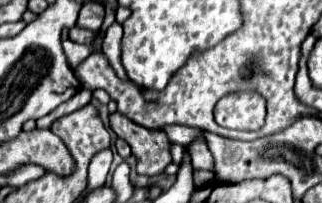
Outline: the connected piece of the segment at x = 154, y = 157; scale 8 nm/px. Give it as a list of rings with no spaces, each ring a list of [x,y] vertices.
[[[113,113],[109,119],[115,135],[127,141],[131,153],[137,157],[139,175],[153,177],[165,171],[165,167],[171,163],[171,141],[163,129],[151,131],[139,127],[121,113]]]

